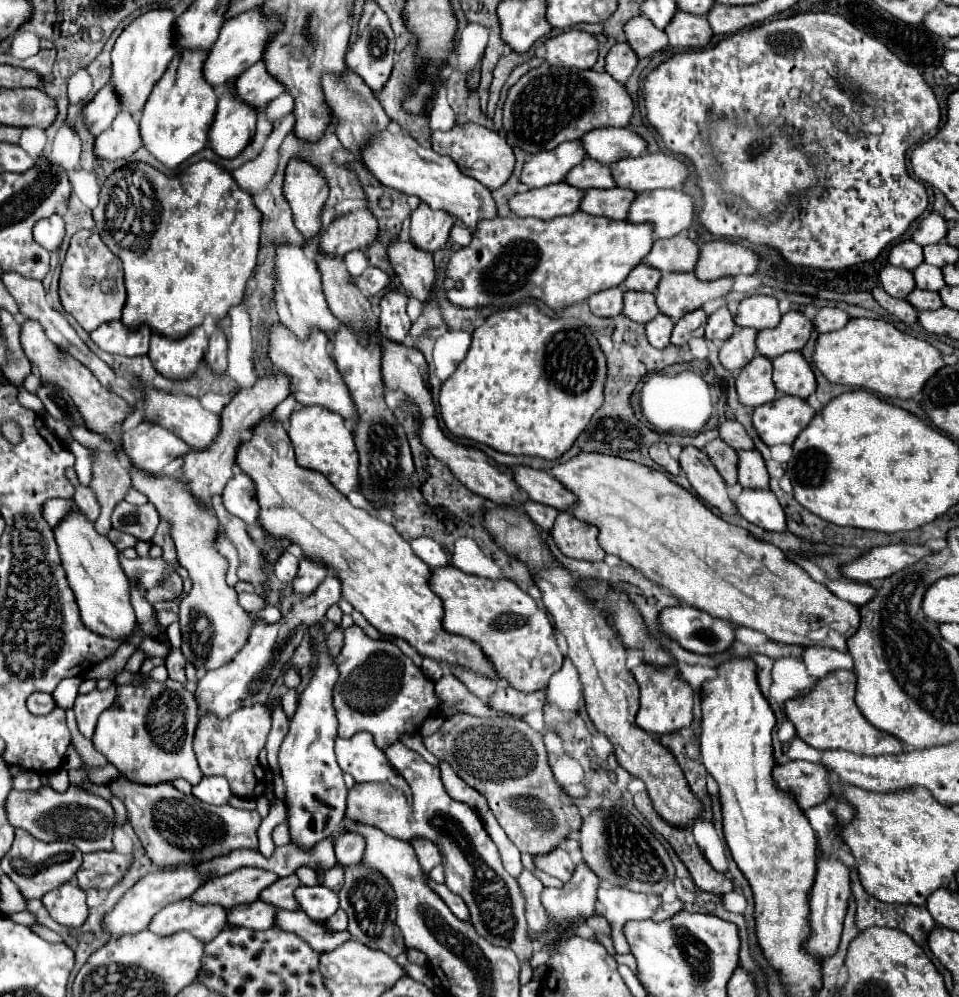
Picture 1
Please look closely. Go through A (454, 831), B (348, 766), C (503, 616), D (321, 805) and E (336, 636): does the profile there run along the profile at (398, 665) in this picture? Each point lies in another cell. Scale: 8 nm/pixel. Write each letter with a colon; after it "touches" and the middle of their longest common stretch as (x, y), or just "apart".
A: touches (391, 744)
B: touches (367, 732)
C: apart
D: touches (332, 697)
E: touches (343, 643)

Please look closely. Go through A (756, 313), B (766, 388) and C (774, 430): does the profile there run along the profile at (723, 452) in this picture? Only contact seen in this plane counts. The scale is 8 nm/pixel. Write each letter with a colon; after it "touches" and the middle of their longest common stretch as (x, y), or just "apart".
A: apart
B: apart
C: apart

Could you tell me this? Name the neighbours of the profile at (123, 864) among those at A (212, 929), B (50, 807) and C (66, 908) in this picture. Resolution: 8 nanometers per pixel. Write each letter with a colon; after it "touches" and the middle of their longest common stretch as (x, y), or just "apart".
A: apart
B: touches (98, 850)
C: touches (79, 885)

